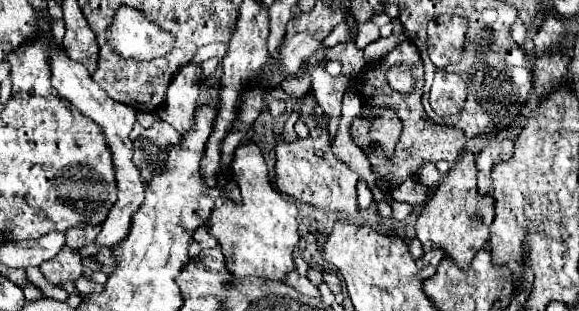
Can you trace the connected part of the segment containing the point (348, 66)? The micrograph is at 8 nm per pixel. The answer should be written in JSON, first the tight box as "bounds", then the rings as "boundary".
{"bounds":[323,37,365,75],"boundary":[[[353,37],[347,41],[347,49],[323,49],[323,55],[329,61],[339,61],[343,65],[343,71],[355,71],[355,75],[365,65],[363,51],[357,49]]]}

